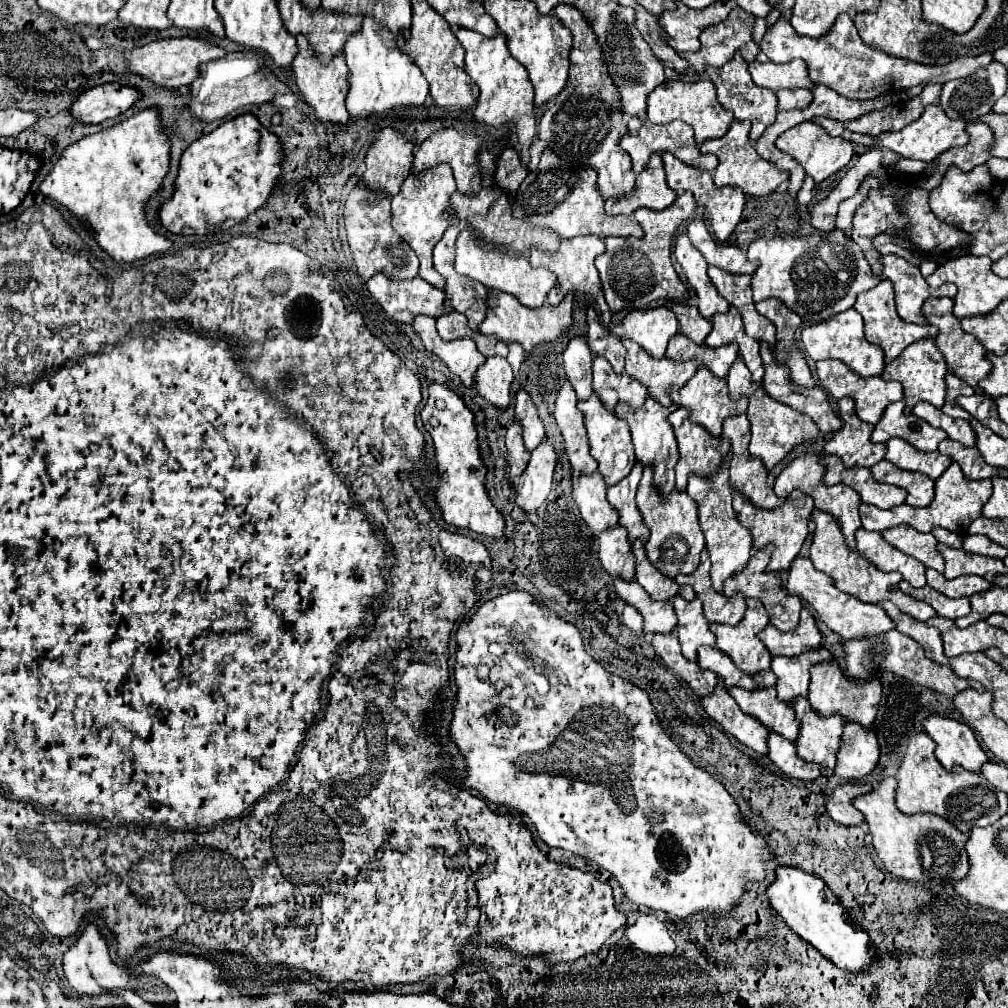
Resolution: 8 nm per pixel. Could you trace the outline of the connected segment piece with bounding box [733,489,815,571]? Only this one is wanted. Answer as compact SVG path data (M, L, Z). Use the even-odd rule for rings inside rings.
M795 489L781 507L777 509L757 509L757 505L749 505L749 501L745 501L745 497L741 497L741 493L733 493L733 509L737 511L741 523L751 531L753 535L753 547L755 549L765 549L769 543L775 545L775 551L771 555L771 563L769 563L769 571L781 571L781 569L789 569L791 561L797 557L805 537L807 537L807 525L811 519L811 511L813 507L813 499L805 493L801 493L799 489Z

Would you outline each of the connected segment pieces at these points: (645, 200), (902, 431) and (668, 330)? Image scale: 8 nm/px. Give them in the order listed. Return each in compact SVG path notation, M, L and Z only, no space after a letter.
M653 153L645 169L637 175L635 187L625 197L611 197L605 201L605 211L609 215L631 215L639 207L653 211L669 207L677 197L677 191L667 187L663 161L659 153Z
M897 401L885 409L881 421L873 429L873 443L885 443L891 437L901 437L921 451L935 451L937 445L947 439L947 433L943 429L931 427L913 413L905 415L903 409L903 401Z
M655 307L647 311L633 309L613 329L615 335L639 343L649 355L657 359L665 355L667 343L677 331L679 331L677 317L667 307Z

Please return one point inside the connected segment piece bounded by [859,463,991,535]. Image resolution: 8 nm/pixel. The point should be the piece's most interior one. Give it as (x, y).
(958, 501)

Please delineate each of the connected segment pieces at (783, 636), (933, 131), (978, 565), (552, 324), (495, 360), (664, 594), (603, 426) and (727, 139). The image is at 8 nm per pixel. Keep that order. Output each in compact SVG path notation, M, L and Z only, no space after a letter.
M801 609L801 619L795 629L781 633L771 623L763 629L759 639L767 645L771 655L799 655L809 649L821 647L821 633L815 625L813 615L807 609Z
M929 105L929 109L925 109L925 113L915 123L909 123L901 131L889 131L889 133L883 133L883 135L877 135L877 137L861 135L861 133L851 133L849 129L843 127L843 123L833 121L833 119L817 117L813 121L817 125L821 125L833 137L849 139L849 141L853 141L853 143L857 143L861 147L887 147L887 149L893 149L895 153L899 153L905 159L919 159L919 161L925 161L925 163L933 161L937 155L941 155L943 151L947 151L951 147L965 147L969 143L969 135L965 133L965 121L961 121L961 119L949 119L945 115L945 111L941 109L941 105Z
M937 545L939 553L945 559L945 577L955 579L961 575L985 575L987 571L993 573L1007 573L1005 565L1001 559L995 557L985 557L985 555L973 555L963 549L953 549L949 545Z
M487 291L487 315L485 321L479 325L479 331L483 335L497 335L507 343L519 341L525 351L533 351L533 347L537 347L539 343L557 339L571 325L571 307L573 307L571 293L567 293L559 305L543 305L541 309L529 309L509 293Z
M497 355L489 357L475 373L475 389L479 391L479 395L501 409L505 409L511 401L511 381L513 371L509 361Z
M635 541L633 543L633 553L635 553L635 559L637 559L637 581L655 601L667 601L667 599L675 597L677 593L685 595L685 591L687 591L689 601L695 597L695 591L689 585L685 587L685 585L679 585L675 579L665 577L663 573L659 573L653 567L653 563L647 561L645 543Z
M593 393L587 401L579 401L577 407L585 415L585 425L587 425L587 433L589 433L591 455L599 463L597 471L605 477L607 485L619 483L623 477L629 475L629 471L631 471L631 467L635 463L633 443L631 443L631 437L629 437L629 425L625 425L625 421L621 421L615 415L615 411L605 409L605 405L601 405L601 399L597 399L597 393Z
M733 119L731 125L729 125L729 131L723 137L713 139L713 141L705 141L705 143L699 145L699 149L701 149L701 153L715 153L719 157L719 165L717 165L715 177L713 177L719 187L735 185L735 187L741 187L745 191L745 195L763 197L763 195L773 193L779 187L779 183L783 179L787 179L789 171L777 169L773 163L759 157L753 143L747 137L747 133L749 133L749 121Z

